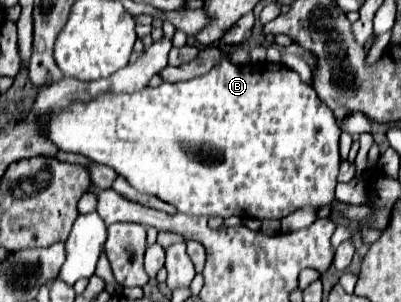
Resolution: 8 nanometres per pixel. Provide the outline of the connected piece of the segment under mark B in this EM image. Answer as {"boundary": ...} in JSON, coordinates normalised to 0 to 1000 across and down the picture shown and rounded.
{"boundary":[[[554,169],[554,195],[504,255],[474,262],[474,268],[454,268],[454,275],[404,275],[384,295],[354,295],[344,308],[329,315],[284,315],[284,308],[264,308],[264,315],[244,315],[239,328],[224,328],[219,341],[200,341],[185,334],[175,354],[165,361],[125,361],[110,381],[90,381],[85,394],[110,387],[110,440],[115,454],[150,493],[150,500],[170,500],[170,507],[200,507],[249,546],[269,546],[279,553],[294,579],[304,579],[309,593],[319,593],[319,606],[344,626],[349,639],[369,639],[384,646],[424,679],[434,679],[449,705],[464,712],[484,712],[484,719],[579,719],[594,712],[603,725],[703,725],[713,712],[723,712],[738,692],[753,692],[763,679],[783,679],[783,685],[808,685],[818,672],[828,672],[833,659],[833,626],[838,626],[838,579],[843,579],[843,553],[848,553],[848,513],[843,513],[843,460],[848,460],[848,421],[828,381],[828,368],[818,361],[813,341],[803,341],[788,321],[788,301],[778,295],[778,281],[758,275],[748,262],[748,248],[698,209],[613,209],[613,215],[584,215],[569,189],[569,169]]]}

